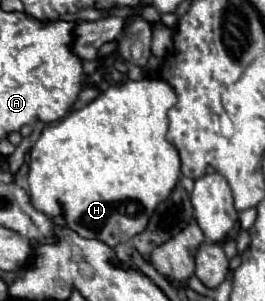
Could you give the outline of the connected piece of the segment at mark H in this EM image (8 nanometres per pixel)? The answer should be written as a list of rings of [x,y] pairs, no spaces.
[[[162,78],[128,80],[100,92],[90,104],[70,112],[54,126],[46,126],[38,142],[30,150],[30,196],[34,208],[48,214],[56,224],[68,226],[84,238],[98,238],[108,246],[128,242],[140,234],[154,208],[170,196],[180,180],[178,150],[166,138],[166,112],[176,104],[178,96]]]

